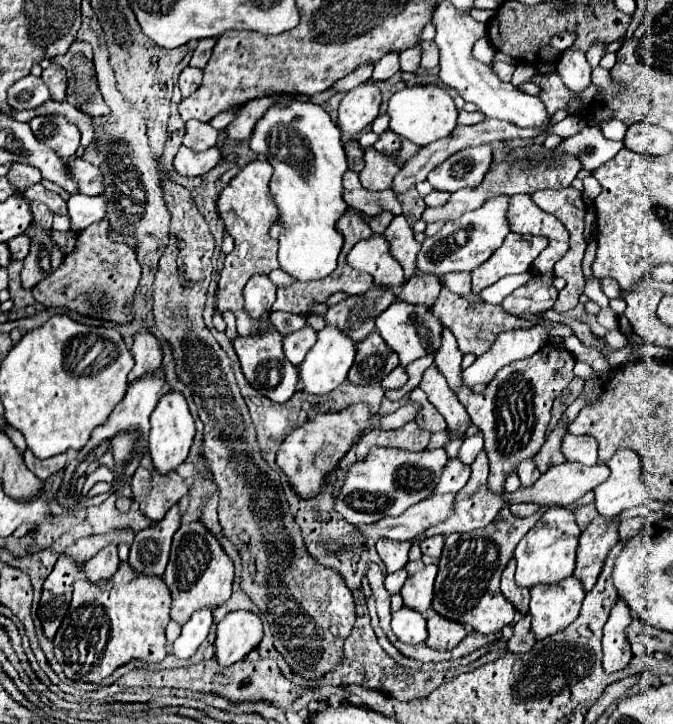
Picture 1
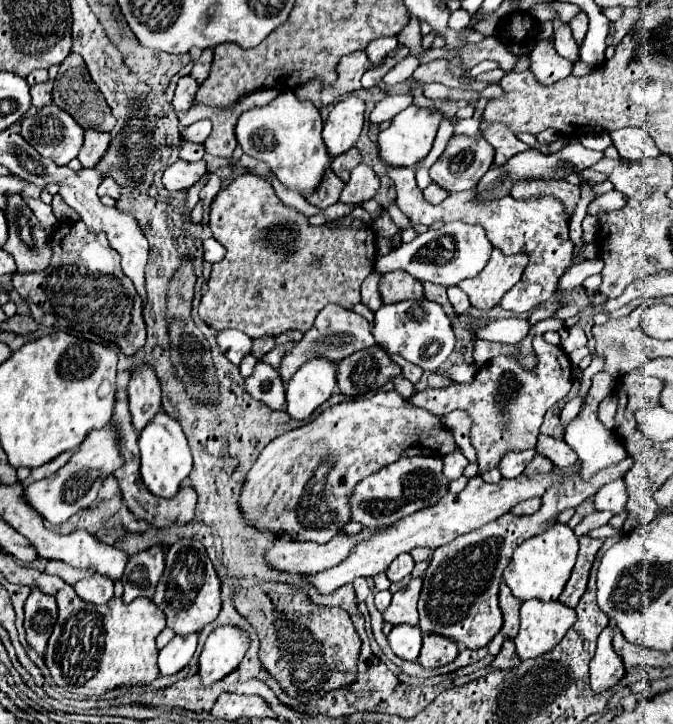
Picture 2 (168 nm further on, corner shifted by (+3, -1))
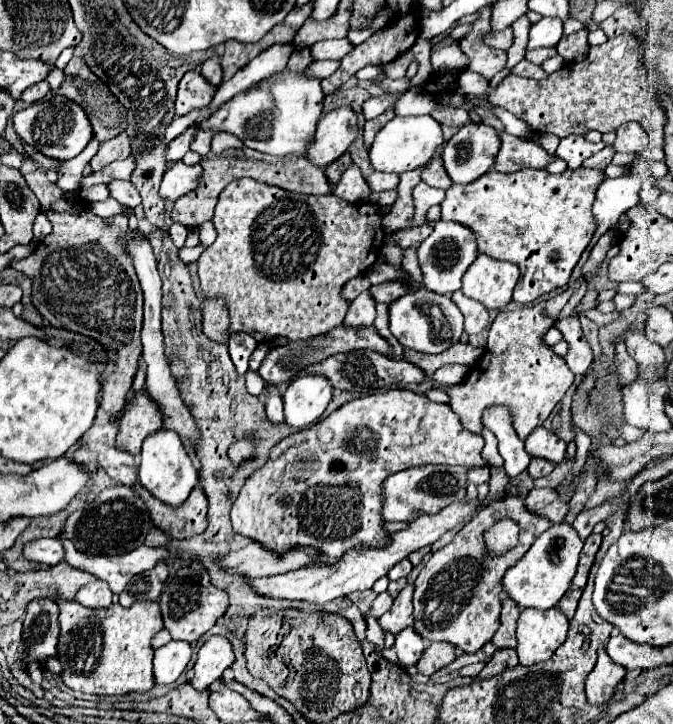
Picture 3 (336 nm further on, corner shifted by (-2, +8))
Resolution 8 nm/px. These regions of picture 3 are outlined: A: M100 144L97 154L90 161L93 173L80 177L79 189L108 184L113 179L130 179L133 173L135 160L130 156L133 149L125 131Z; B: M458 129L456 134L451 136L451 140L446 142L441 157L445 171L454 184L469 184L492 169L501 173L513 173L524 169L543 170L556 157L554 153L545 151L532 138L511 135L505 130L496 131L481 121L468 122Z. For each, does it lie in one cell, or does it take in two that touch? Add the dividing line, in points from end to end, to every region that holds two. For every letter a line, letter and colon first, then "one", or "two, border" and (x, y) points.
A: two, border (129, 156), (115, 159), (101, 169), (93, 171)
B: two, border (497, 131), (496, 133), (500, 140), (499, 149), (491, 166), (492, 168)

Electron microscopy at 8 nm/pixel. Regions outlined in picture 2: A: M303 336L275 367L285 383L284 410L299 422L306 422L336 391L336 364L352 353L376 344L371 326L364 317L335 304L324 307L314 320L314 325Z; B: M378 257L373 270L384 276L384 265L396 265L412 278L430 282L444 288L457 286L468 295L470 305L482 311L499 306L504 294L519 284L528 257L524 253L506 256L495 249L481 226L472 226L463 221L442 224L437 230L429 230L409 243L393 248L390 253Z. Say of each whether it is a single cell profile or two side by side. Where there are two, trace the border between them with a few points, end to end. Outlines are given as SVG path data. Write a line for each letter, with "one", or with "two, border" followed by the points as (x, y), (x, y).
A: two, border (335, 364), (323, 357), (312, 357), (286, 383)
B: two, border (492, 247), (487, 262), (483, 267), (474, 276), (462, 280), (456, 285)

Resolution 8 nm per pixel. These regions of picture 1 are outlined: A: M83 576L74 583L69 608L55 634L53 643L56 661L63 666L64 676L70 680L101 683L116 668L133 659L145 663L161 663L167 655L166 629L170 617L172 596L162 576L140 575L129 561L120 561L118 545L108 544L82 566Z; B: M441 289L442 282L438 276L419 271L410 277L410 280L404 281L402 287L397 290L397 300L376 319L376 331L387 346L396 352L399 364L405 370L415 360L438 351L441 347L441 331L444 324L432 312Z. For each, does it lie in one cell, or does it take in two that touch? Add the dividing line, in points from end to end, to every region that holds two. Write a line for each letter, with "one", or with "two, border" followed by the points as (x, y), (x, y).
A: two, border (120, 561), (108, 578), (93, 582), (86, 576), (83, 576)
B: two, border (397, 299), (414, 303), (431, 308)

